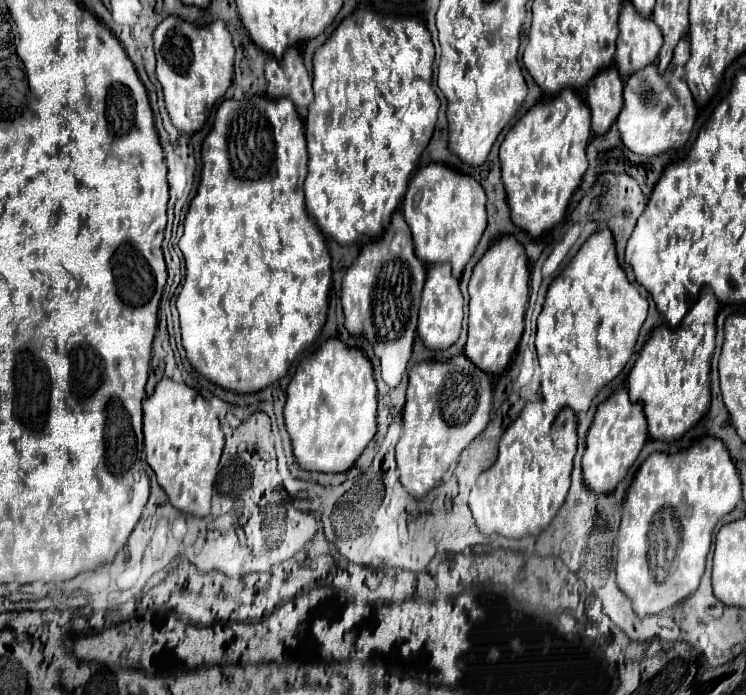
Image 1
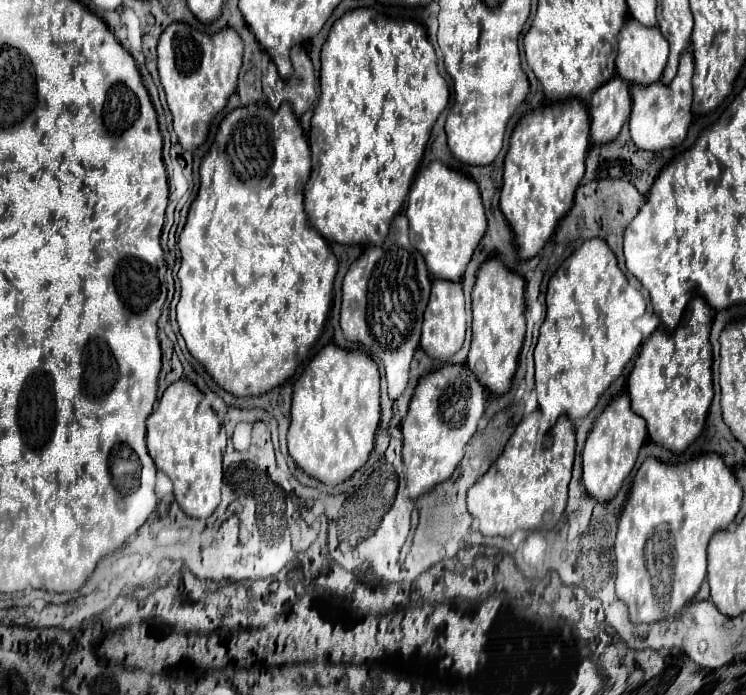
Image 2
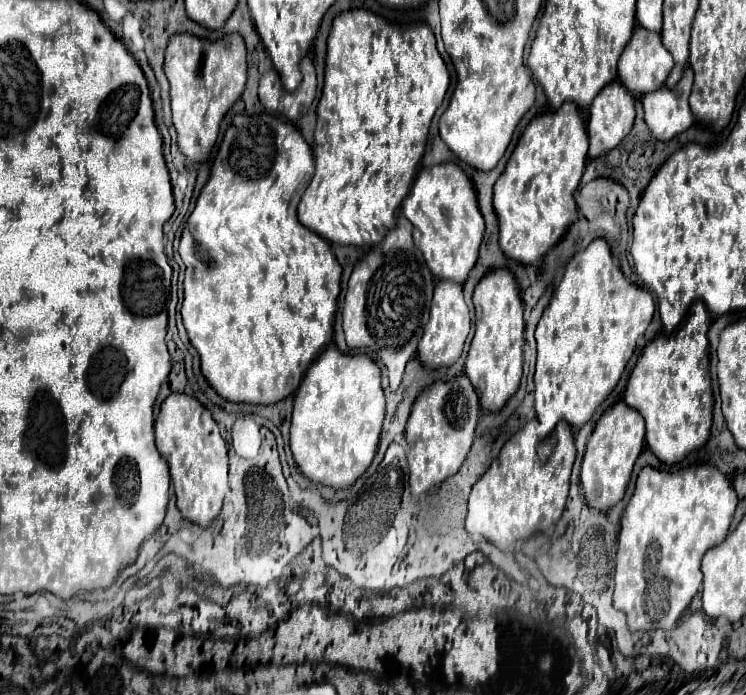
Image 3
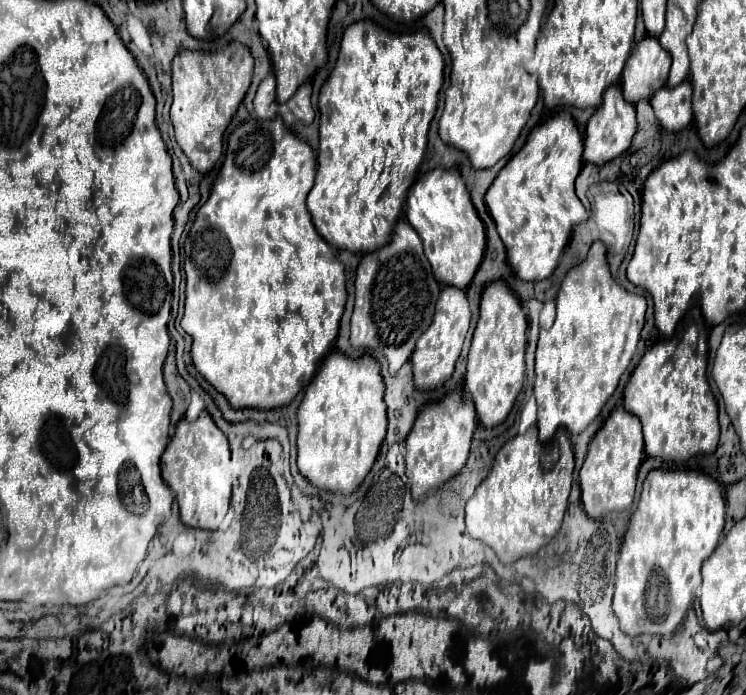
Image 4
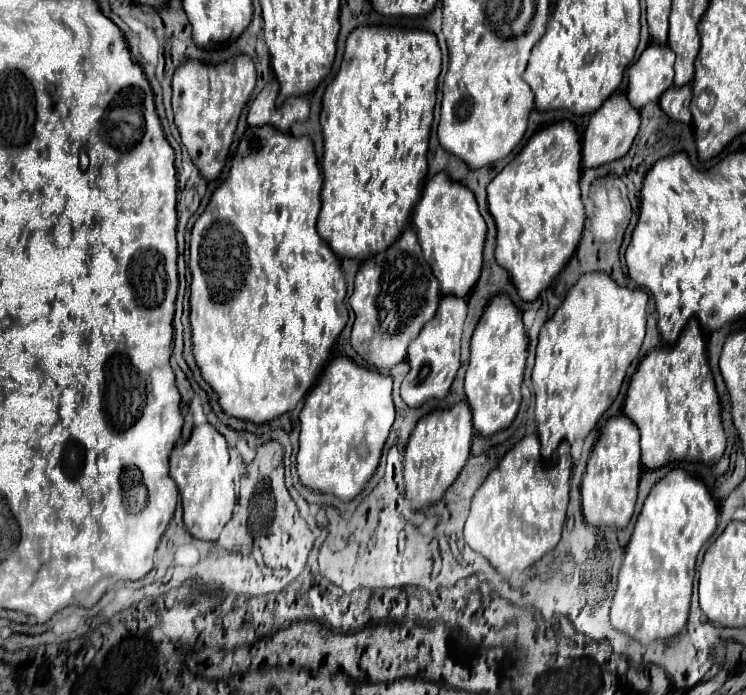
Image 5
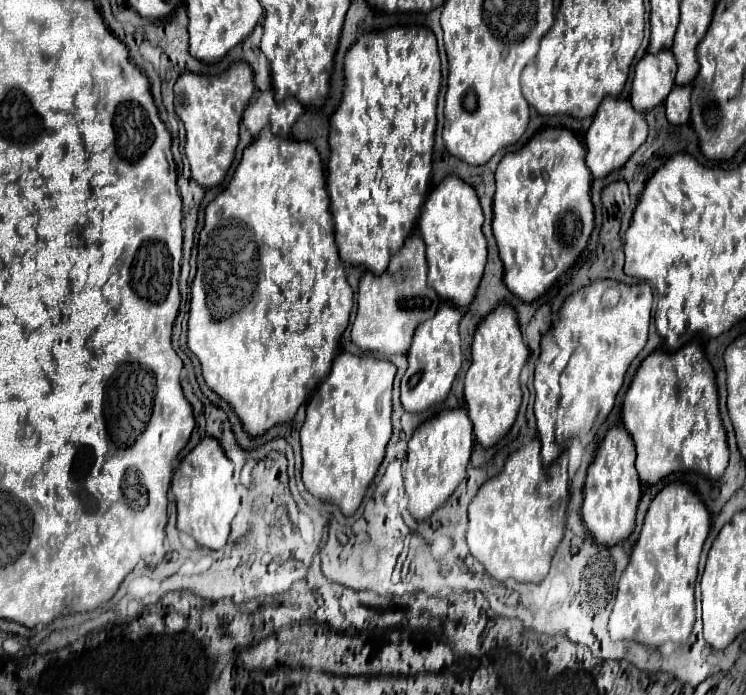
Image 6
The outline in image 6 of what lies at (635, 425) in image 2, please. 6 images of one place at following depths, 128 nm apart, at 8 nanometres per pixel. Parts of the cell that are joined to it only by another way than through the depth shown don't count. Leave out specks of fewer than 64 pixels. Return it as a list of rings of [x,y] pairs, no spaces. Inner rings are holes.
[[[612,426],[596,456],[588,468],[586,484],[584,484],[584,506],[582,506],[582,520],[596,542],[600,544],[618,544],[634,530],[636,508],[642,496],[642,484],[638,472],[634,468],[636,460],[636,446],[632,444],[632,436],[628,436],[624,426]]]

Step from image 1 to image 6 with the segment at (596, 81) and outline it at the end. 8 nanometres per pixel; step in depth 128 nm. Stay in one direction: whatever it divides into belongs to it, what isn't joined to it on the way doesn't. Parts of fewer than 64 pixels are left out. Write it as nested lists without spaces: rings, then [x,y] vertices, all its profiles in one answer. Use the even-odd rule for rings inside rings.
[[[608,98],[600,104],[600,108],[594,114],[592,126],[586,132],[586,164],[594,178],[604,178],[612,170],[626,164],[626,160],[632,156],[634,150],[638,150],[648,134],[648,124],[644,120],[644,114],[636,112],[628,100],[620,98]]]

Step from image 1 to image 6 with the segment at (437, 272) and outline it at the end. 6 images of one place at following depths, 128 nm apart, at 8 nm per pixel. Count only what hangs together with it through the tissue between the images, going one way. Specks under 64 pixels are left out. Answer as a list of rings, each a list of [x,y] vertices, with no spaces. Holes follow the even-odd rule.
[[[442,302],[432,322],[424,322],[420,324],[420,328],[416,328],[412,348],[408,350],[410,368],[402,376],[402,392],[400,392],[400,402],[408,412],[422,412],[428,406],[446,400],[450,386],[462,366],[460,332],[458,332],[460,320],[462,320],[460,308]]]

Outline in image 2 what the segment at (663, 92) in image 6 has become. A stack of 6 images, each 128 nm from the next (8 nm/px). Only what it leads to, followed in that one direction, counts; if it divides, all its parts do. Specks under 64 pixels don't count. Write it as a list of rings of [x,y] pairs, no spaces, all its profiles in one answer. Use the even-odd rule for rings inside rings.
[[[628,18],[620,38],[618,38],[618,56],[616,56],[616,74],[630,84],[652,84],[660,80],[664,64],[668,60],[668,42],[656,26],[642,26],[634,18]]]

